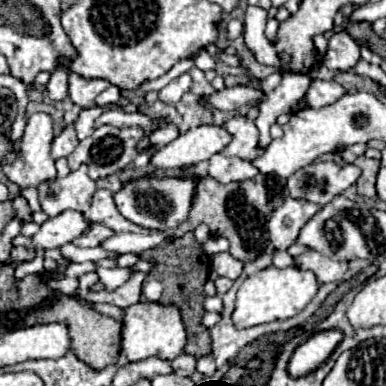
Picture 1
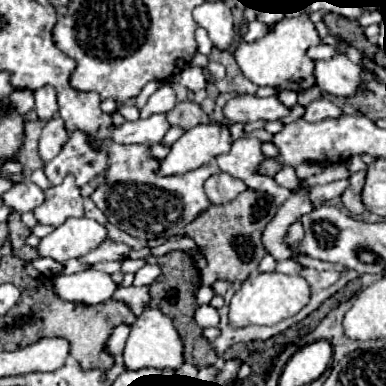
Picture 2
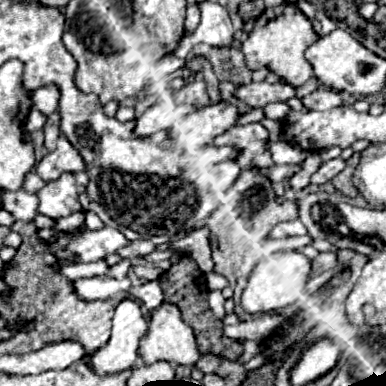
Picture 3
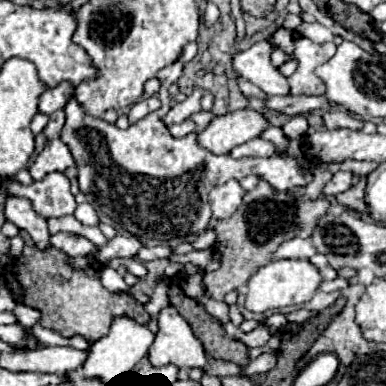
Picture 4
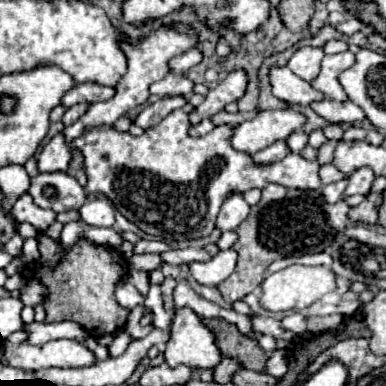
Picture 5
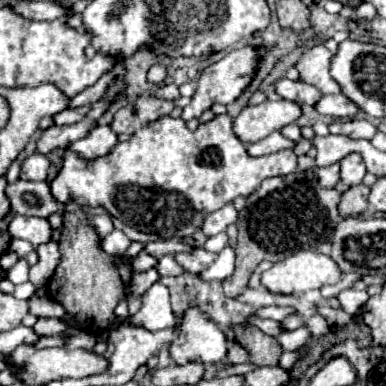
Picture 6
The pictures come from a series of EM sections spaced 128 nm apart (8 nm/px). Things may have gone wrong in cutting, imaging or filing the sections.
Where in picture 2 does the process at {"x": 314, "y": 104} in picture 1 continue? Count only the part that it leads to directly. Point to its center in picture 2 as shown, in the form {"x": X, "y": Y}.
{"x": 323, "y": 109}

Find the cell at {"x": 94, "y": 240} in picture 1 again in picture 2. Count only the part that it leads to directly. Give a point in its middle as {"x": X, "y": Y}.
{"x": 111, "y": 251}

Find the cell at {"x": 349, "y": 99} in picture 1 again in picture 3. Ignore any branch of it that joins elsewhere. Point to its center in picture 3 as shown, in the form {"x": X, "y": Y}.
{"x": 313, "y": 131}

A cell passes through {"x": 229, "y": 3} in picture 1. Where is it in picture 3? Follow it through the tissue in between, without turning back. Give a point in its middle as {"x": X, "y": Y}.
{"x": 215, "y": 29}

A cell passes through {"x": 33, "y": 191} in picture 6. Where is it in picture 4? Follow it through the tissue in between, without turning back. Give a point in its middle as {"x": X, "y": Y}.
{"x": 52, "y": 197}

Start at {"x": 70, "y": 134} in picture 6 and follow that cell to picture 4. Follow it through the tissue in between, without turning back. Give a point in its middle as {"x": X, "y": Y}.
{"x": 133, "y": 35}

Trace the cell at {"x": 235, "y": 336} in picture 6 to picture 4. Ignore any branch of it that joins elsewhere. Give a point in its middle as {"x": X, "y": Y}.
{"x": 217, "y": 344}

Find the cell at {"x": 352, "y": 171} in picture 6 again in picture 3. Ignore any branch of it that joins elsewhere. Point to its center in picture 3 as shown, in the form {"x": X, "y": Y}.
{"x": 328, "y": 171}

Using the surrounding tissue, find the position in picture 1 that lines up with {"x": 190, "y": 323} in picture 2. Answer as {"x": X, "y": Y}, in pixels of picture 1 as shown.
{"x": 202, "y": 312}

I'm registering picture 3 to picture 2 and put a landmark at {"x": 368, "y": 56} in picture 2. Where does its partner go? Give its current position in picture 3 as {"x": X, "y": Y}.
{"x": 358, "y": 38}

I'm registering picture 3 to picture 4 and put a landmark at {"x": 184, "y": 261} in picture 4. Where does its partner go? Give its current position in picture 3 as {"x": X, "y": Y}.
{"x": 187, "y": 257}

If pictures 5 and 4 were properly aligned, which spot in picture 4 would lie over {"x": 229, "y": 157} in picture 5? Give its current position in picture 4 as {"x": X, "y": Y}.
{"x": 215, "y": 154}

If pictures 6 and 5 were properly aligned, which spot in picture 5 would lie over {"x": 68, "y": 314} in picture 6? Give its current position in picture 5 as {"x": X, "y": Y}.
{"x": 73, "y": 309}

